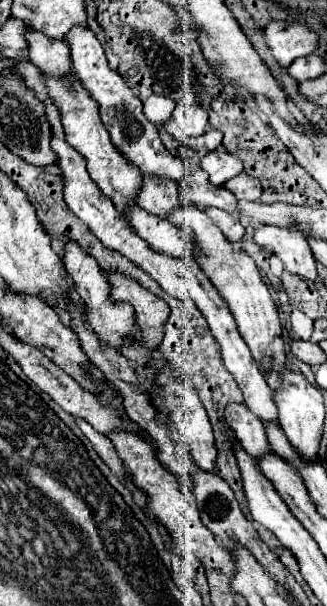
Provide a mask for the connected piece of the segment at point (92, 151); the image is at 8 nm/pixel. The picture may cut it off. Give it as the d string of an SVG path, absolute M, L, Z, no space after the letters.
M47 76L47 88L51 92L51 98L55 100L55 104L61 108L61 116L63 116L63 128L65 128L65 136L69 140L69 144L73 148L77 148L77 152L81 152L87 160L87 170L93 178L93 182L101 188L101 192L113 200L115 208L119 210L119 214L123 216L125 222L129 222L127 218L127 208L131 206L139 206L139 188L141 188L141 174L119 154L119 150L115 150L115 146L111 144L111 138L107 134L107 130L103 128L101 120L99 120L99 110L97 104L93 104L93 100L87 96L87 92L81 88L79 80L73 78L73 90L67 90L63 82Z

